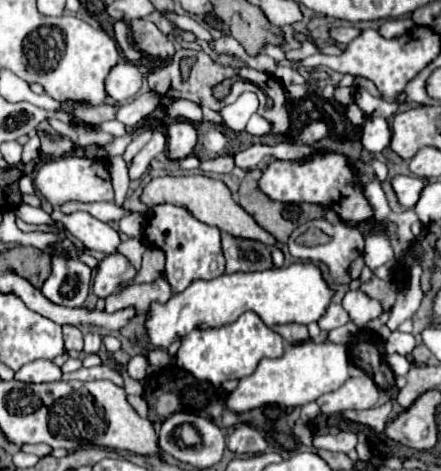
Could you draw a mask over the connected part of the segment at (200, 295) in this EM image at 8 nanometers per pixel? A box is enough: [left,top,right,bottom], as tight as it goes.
[144,263,332,349]

